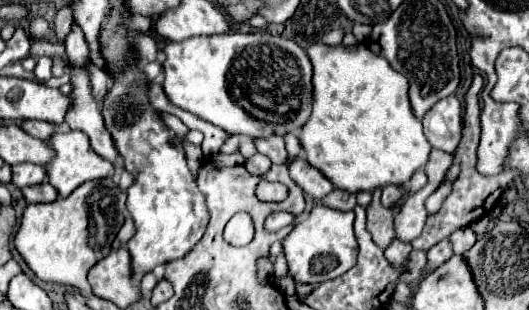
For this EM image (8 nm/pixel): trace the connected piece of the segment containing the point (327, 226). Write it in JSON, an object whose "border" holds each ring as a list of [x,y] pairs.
{"border":[[[316,205],[282,243],[294,281],[318,285],[328,279],[336,279],[338,275],[344,275],[348,269],[352,269],[358,255],[352,223],[354,211],[336,211],[326,205]]]}

